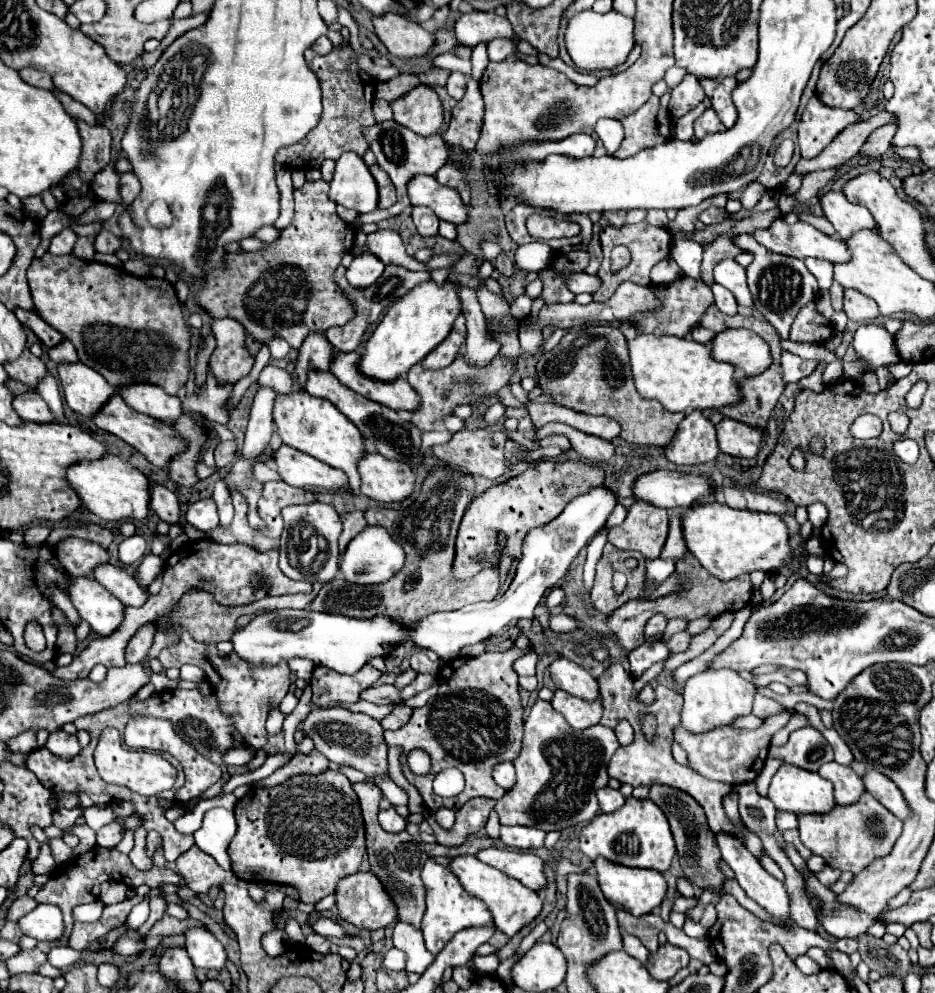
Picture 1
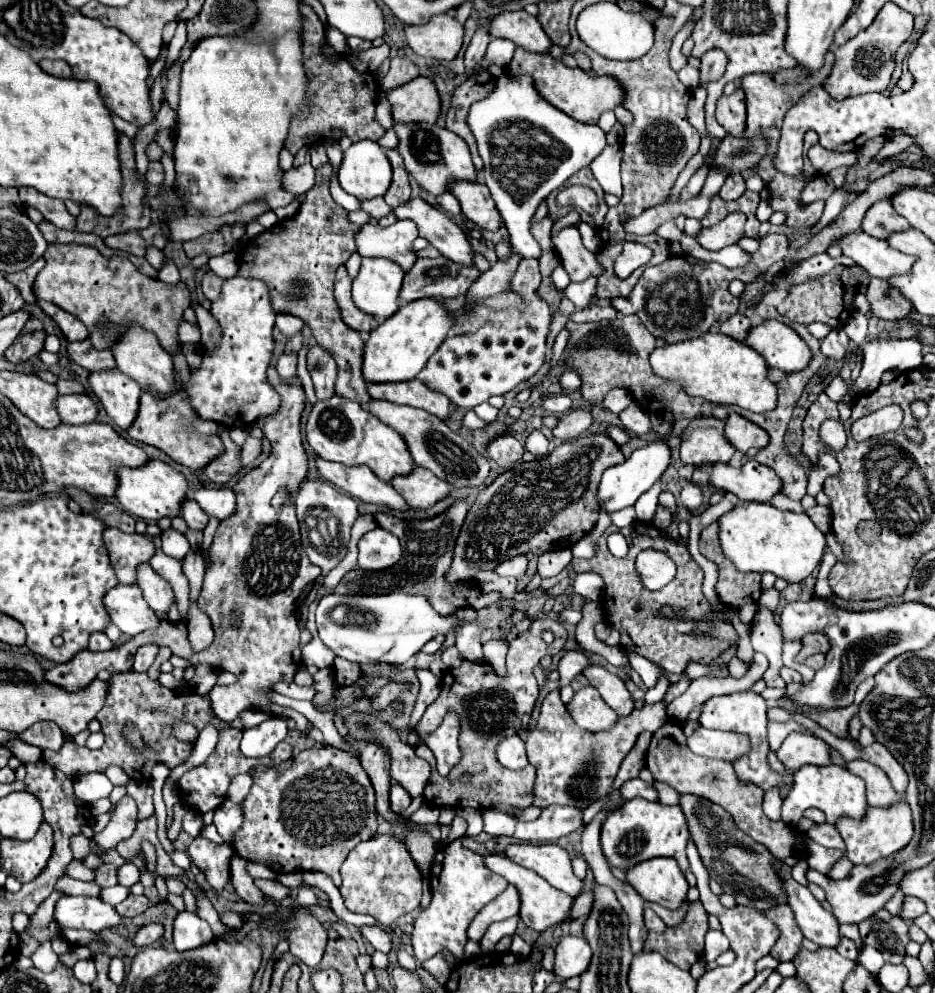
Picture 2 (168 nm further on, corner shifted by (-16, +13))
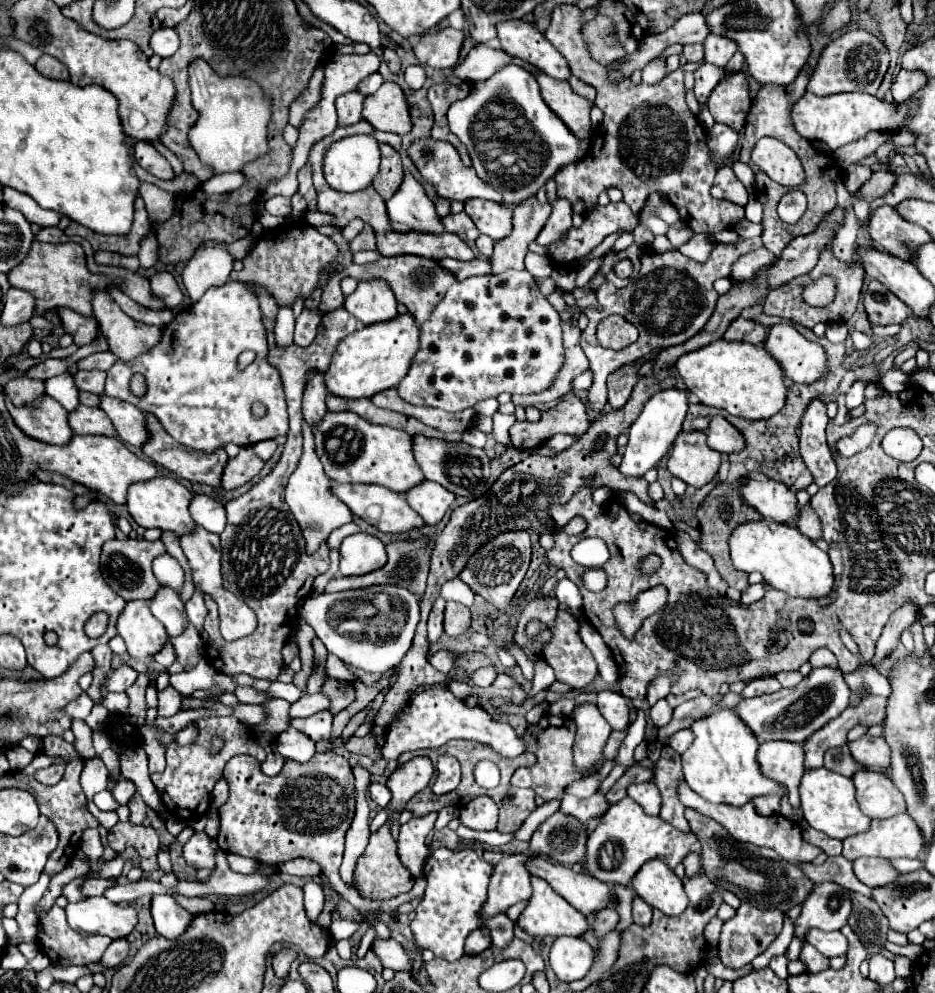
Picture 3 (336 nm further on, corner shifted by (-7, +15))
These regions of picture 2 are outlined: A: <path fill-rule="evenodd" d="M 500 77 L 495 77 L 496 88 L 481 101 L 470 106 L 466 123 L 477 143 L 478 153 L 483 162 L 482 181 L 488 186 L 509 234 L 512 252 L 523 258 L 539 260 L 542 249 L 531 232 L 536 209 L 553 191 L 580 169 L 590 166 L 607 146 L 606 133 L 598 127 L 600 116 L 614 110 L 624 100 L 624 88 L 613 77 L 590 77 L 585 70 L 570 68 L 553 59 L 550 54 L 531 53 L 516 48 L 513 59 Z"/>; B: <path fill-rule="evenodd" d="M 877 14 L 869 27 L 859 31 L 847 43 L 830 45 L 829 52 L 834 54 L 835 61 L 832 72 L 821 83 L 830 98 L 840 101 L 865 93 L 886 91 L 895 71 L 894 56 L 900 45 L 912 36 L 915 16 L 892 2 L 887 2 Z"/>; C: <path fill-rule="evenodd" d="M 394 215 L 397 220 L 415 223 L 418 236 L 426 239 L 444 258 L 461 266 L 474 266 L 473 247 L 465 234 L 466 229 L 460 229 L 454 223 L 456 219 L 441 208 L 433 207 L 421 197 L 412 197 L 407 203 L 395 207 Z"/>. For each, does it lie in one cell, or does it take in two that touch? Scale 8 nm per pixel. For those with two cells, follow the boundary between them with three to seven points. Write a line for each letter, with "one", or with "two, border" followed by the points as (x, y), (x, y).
A: two, border (505, 72), (528, 73), (537, 92), (545, 100), (580, 122), (597, 124)
B: one
C: one

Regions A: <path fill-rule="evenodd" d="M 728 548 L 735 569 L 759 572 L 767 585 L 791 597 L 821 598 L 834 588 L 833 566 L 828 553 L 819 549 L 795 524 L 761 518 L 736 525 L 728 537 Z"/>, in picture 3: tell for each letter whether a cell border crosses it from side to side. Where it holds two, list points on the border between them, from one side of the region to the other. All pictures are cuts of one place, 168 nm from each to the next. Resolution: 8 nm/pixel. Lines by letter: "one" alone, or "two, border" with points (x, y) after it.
A: one

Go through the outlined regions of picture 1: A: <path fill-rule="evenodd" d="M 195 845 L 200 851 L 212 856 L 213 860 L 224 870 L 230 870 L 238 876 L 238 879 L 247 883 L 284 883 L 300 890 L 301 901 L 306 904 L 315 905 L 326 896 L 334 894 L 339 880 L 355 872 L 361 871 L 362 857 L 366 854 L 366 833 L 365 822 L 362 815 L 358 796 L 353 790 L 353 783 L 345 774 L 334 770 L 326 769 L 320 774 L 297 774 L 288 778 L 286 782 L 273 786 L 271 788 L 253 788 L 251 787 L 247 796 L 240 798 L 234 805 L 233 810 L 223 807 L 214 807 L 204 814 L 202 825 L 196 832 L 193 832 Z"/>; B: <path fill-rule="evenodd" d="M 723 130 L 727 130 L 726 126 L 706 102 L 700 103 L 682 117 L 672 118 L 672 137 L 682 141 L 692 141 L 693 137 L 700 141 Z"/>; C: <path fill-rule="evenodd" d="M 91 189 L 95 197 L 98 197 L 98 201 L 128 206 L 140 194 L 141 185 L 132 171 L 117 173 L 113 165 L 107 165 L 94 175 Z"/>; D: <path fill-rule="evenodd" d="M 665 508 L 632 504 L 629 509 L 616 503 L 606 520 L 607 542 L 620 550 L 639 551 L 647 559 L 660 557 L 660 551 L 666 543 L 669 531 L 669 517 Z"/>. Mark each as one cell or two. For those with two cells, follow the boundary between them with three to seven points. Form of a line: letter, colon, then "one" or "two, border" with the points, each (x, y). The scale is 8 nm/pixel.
A: two, border (233, 810), (236, 831), (226, 849), (231, 868)
B: two, border (706, 105), (704, 111), (693, 124), (695, 136)
C: two, border (119, 173), (118, 193), (121, 202)
D: two, border (627, 509), (625, 517), (619, 524), (607, 528)

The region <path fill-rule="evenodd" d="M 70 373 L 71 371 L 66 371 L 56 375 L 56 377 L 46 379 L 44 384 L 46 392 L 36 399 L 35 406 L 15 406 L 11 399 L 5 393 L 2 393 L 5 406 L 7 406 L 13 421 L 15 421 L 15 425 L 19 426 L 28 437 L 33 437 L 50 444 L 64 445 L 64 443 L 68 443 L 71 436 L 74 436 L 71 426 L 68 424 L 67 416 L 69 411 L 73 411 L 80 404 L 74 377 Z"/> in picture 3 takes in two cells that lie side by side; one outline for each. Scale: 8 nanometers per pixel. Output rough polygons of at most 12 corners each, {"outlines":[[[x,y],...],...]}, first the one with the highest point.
{"outlines":[[[71,371],[45,380],[45,391],[66,411],[79,404]],[[46,392],[35,406],[2,394],[15,425],[28,437],[64,445],[74,436],[68,411]]]}

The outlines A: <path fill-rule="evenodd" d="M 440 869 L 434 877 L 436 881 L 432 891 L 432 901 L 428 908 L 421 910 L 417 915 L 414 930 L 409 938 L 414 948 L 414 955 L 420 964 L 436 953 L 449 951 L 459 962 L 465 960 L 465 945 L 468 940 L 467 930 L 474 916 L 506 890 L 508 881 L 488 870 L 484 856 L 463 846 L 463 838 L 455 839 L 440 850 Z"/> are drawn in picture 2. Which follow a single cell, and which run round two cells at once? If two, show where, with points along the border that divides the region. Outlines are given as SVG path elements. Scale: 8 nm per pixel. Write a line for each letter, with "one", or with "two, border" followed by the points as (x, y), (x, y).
A: one

